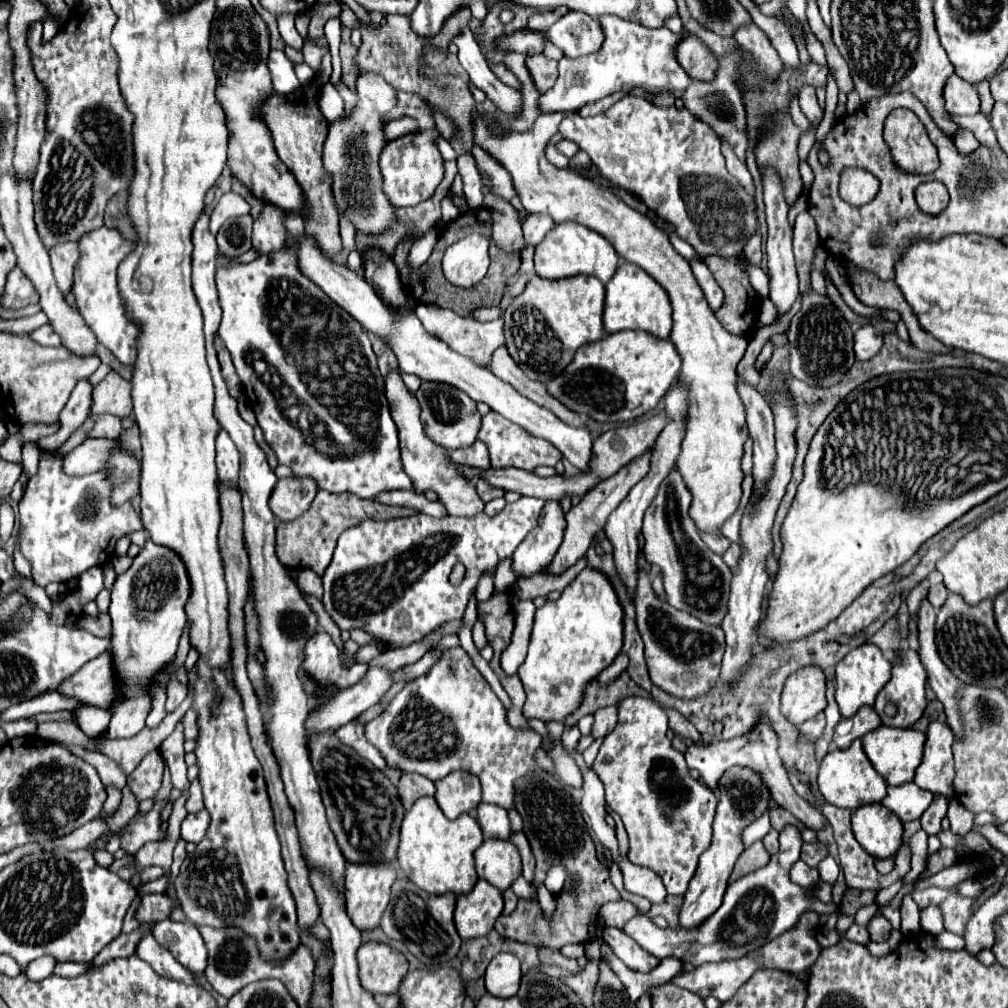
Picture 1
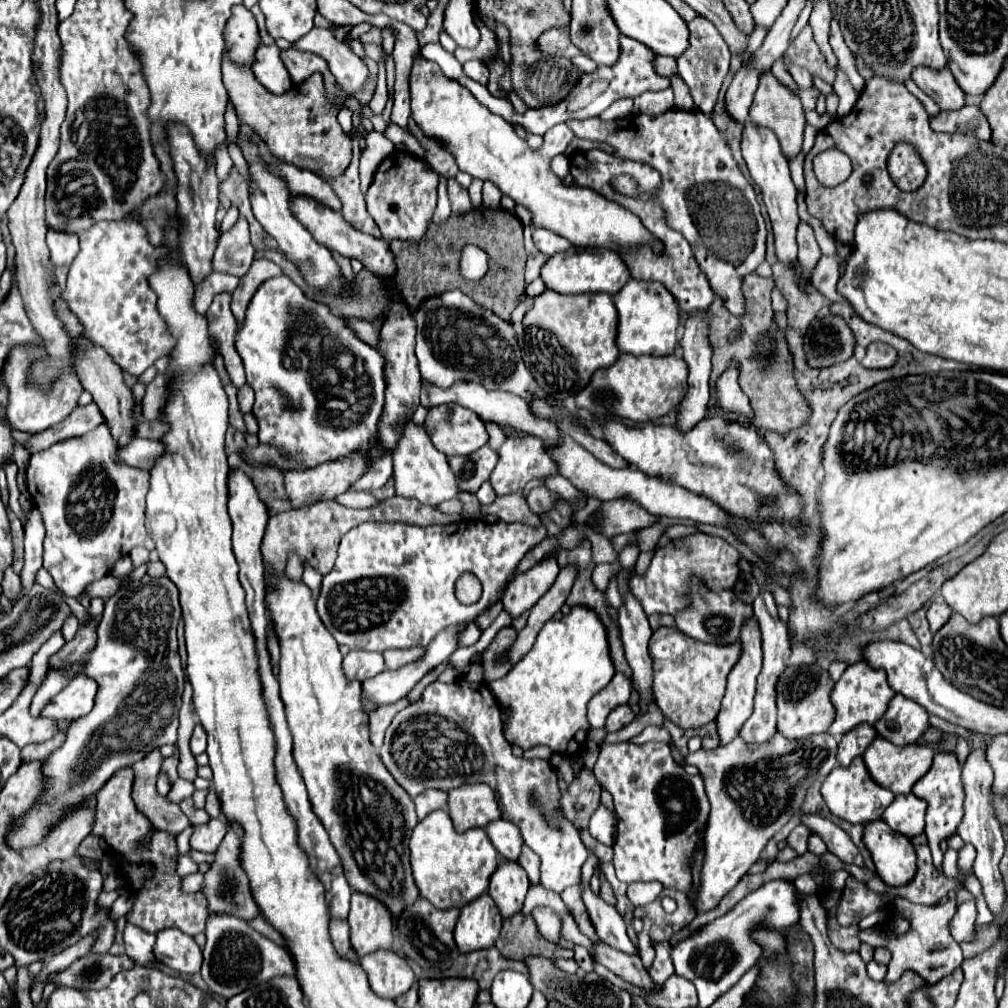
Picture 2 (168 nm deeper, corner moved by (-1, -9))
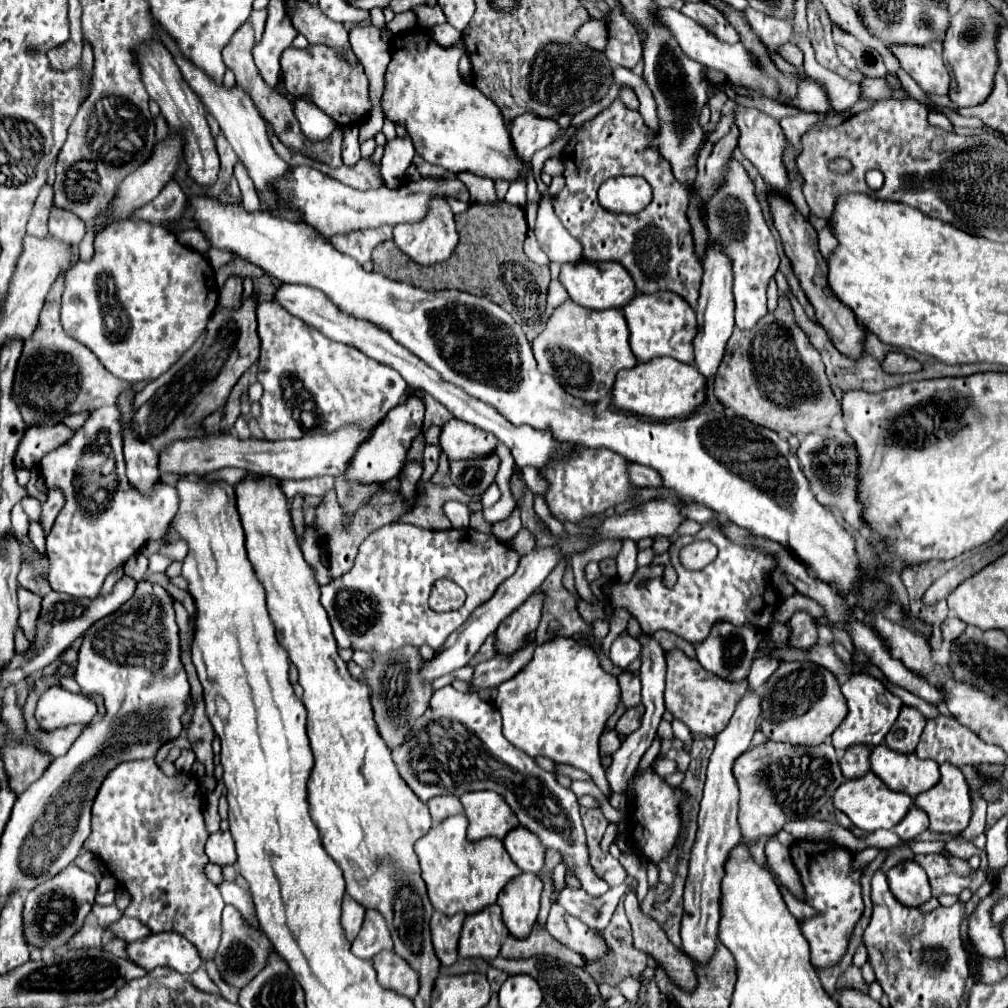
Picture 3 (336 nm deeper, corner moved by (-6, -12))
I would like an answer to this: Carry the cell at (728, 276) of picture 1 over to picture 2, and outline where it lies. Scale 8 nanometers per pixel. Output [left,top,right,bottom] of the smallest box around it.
[709,273,809,433]

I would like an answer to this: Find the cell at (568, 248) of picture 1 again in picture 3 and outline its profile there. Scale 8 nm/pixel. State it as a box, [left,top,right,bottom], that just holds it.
[560,262,636,310]

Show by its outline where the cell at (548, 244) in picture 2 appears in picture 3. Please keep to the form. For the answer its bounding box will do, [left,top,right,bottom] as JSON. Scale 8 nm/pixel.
[534,200,584,264]

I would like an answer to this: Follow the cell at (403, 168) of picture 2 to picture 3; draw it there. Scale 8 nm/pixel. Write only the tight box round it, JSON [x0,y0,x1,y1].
[394,198,458,266]

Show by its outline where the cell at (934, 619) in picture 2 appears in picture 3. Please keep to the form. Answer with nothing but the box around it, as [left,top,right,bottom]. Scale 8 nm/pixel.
[942,616,966,642]

